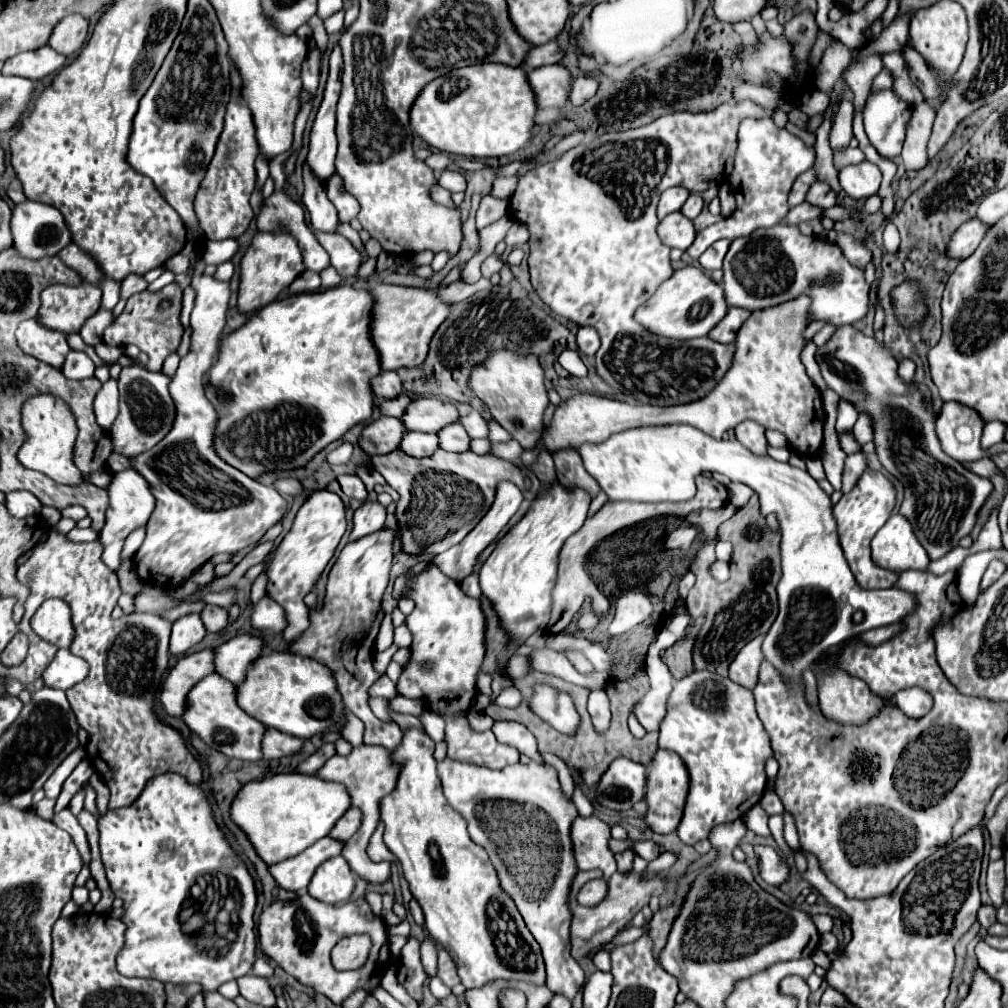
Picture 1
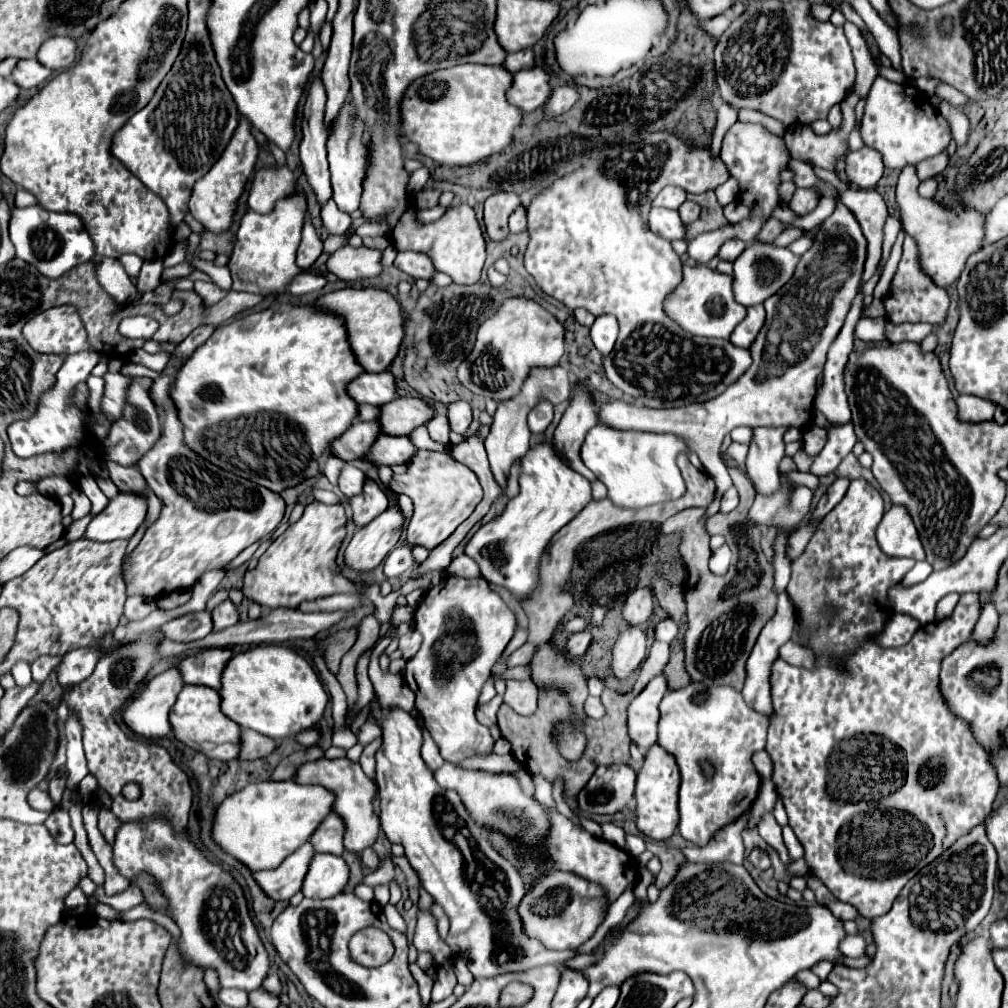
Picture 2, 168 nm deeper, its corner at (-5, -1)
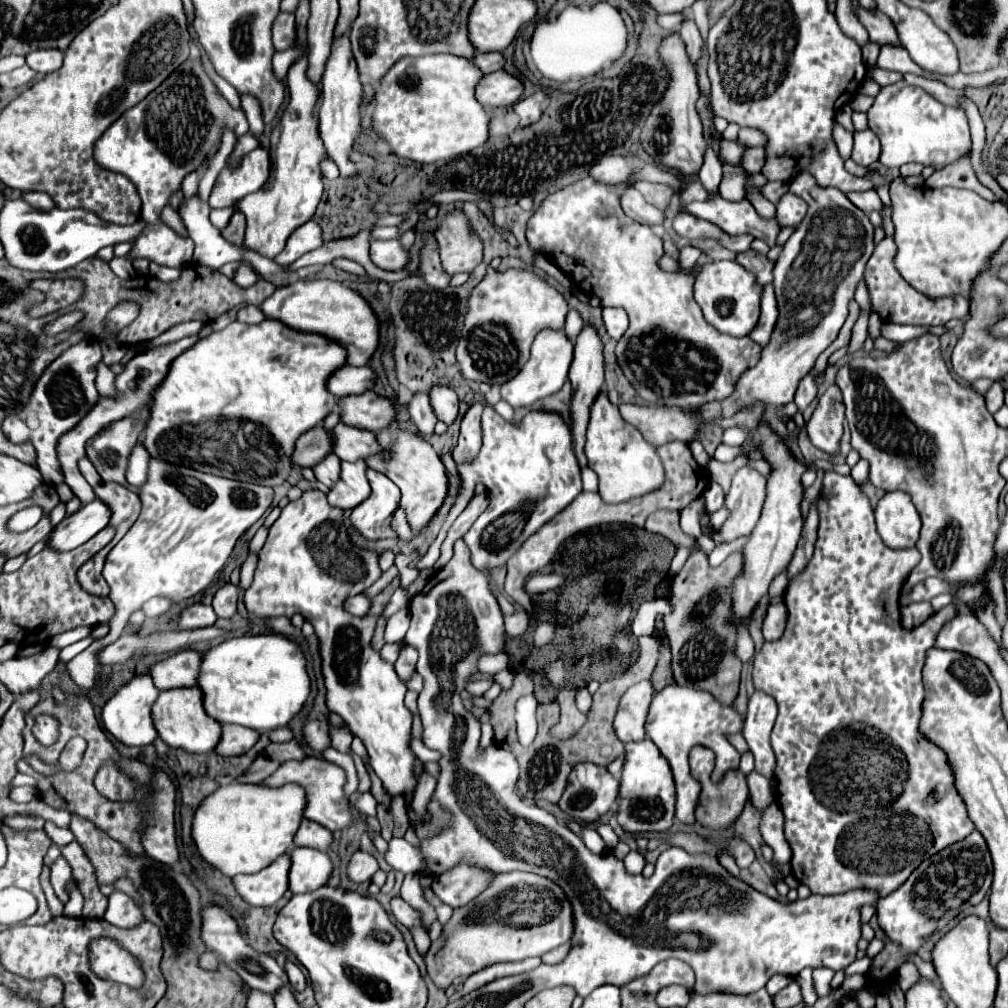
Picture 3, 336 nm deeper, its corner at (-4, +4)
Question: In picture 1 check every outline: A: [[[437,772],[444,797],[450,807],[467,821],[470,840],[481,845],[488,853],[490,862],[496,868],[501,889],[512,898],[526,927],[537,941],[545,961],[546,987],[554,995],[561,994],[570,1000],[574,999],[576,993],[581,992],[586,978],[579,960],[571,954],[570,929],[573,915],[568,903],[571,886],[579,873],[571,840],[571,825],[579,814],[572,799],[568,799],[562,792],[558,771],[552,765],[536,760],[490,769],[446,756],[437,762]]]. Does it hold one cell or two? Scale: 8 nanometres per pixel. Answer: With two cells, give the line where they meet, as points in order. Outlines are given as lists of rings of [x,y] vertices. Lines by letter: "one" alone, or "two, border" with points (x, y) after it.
A: one

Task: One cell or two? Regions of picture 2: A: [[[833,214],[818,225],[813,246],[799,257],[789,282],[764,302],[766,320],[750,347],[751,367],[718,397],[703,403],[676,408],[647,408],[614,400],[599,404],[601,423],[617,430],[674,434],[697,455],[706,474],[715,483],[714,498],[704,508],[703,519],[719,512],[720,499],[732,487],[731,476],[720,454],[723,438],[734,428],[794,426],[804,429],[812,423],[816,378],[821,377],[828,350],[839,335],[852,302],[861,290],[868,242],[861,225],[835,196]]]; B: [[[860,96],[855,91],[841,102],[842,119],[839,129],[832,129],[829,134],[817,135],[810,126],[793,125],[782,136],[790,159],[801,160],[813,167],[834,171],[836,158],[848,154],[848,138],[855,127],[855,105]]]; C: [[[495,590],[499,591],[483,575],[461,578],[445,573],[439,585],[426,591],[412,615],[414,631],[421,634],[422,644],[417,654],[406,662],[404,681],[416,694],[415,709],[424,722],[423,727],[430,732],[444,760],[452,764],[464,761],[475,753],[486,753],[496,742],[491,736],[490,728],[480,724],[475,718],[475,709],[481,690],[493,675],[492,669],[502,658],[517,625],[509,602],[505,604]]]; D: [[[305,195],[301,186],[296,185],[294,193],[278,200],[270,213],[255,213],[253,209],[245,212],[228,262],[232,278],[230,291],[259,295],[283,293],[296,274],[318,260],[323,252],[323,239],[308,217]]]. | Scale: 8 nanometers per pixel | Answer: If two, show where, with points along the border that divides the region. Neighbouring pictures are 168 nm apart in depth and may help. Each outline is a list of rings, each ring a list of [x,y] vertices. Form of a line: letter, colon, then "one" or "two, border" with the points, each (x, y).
A: one
B: one
C: one
D: two, border (308, 217), (303, 224), (300, 241), (295, 252), (295, 262), (302, 270)

